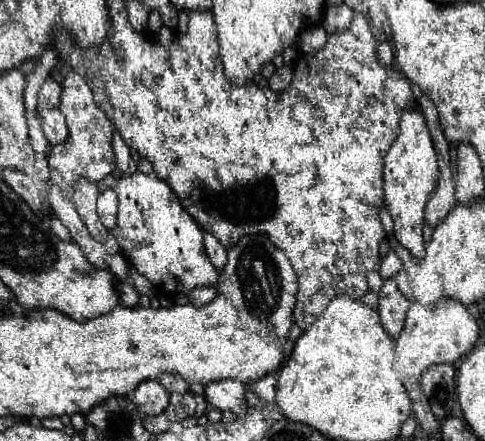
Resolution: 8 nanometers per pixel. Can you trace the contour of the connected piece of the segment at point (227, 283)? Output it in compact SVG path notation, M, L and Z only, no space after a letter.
M242 236L228 250L228 264L220 272L218 288L220 294L232 300L234 308L240 314L250 314L252 318L262 322L262 326L266 326L266 334L272 334L272 338L276 340L286 340L298 296L298 274L294 272L288 256L280 248L276 248L268 236Z

